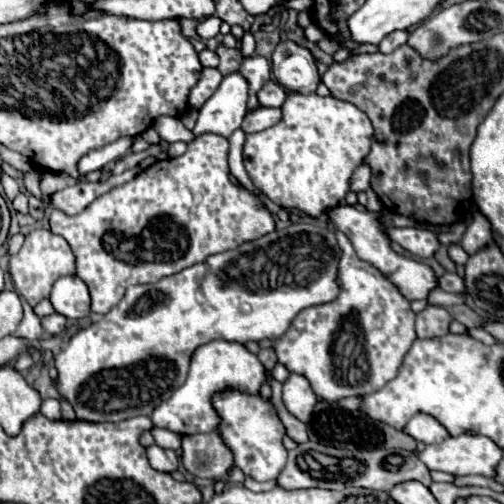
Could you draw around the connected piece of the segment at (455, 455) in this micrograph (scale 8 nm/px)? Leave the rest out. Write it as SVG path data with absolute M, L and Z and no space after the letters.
M461 434L427 446L423 452L419 452L419 458L431 470L493 478L493 470L497 470L501 454L503 448L499 448L491 438Z

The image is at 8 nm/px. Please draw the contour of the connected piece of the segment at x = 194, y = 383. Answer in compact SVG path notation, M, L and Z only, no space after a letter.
M225 340L209 342L205 346L199 346L193 352L191 368L189 368L185 384L167 402L161 402L161 406L153 410L151 420L157 428L165 428L181 436L211 432L219 424L219 418L215 410L211 408L211 396L225 386L239 386L243 392L257 392L263 380L265 380L263 364L243 344L225 342Z

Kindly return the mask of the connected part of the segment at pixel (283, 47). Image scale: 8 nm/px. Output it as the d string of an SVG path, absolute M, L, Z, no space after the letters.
M281 42L273 52L275 80L293 92L311 94L321 82L311 52L295 42Z

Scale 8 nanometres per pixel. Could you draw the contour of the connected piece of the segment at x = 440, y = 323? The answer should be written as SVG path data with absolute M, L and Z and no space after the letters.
M427 306L417 314L417 338L437 338L449 334L453 316L443 306Z

